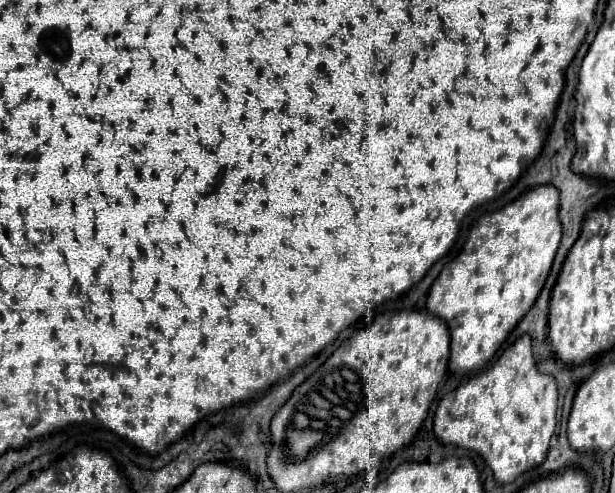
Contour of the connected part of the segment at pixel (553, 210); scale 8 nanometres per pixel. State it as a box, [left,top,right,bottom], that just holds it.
[426,185,562,373]

